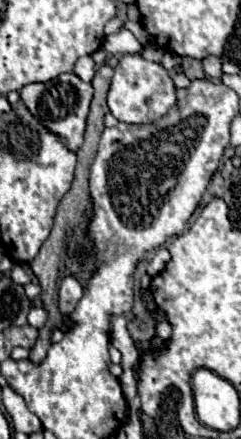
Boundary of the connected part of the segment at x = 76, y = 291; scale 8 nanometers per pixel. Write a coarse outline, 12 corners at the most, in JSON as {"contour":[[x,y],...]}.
{"contour":[[65,277],[59,287],[59,313],[69,315],[81,295],[81,283]]}

